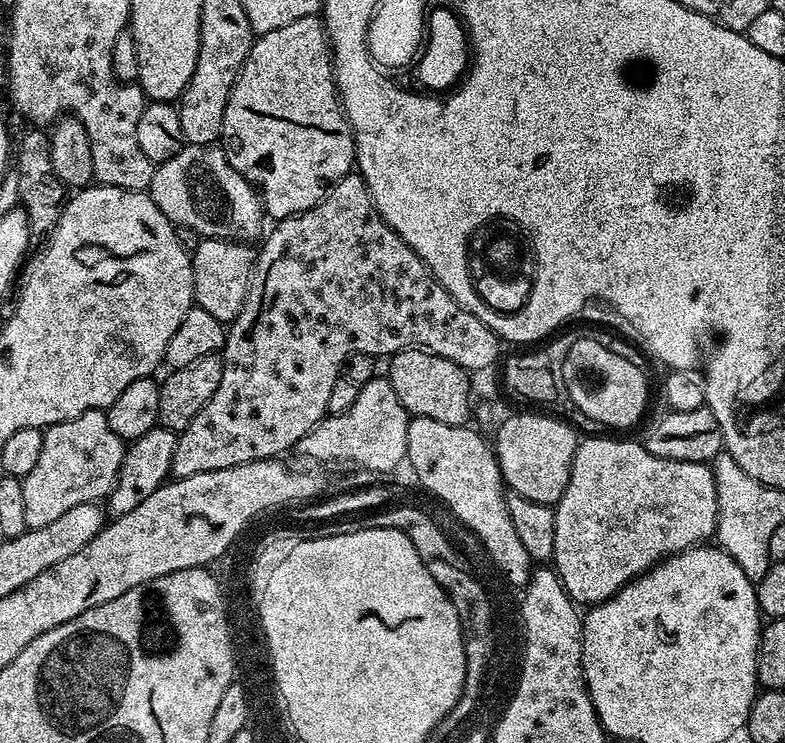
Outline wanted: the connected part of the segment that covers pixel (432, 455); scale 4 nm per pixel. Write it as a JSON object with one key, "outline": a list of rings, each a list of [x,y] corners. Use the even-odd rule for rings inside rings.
{"outline":[[[414,416],[408,422],[408,454],[407,463],[412,463],[420,484],[428,492],[433,492],[474,535],[480,539],[486,555],[492,559],[492,564],[512,584],[523,586],[532,577],[534,562],[530,554],[526,554],[518,534],[514,530],[514,522],[510,518],[506,485],[500,479],[500,467],[491,443],[488,444],[472,429],[472,426],[462,424],[447,424],[434,422],[434,418]]]}

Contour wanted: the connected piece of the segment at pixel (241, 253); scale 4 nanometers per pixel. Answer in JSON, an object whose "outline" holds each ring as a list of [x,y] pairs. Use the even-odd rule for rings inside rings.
{"outline":[[[204,238],[199,241],[196,252],[191,253],[194,270],[194,304],[206,310],[213,318],[218,318],[225,326],[238,318],[246,302],[252,272],[256,269],[257,249],[251,243],[239,240],[214,240]]]}

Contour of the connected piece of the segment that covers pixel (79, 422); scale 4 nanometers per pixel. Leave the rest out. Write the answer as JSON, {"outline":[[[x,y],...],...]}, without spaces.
{"outline":[[[95,408],[86,410],[86,414],[78,414],[78,418],[70,418],[66,422],[58,422],[54,426],[43,429],[42,455],[34,470],[23,477],[24,497],[26,498],[26,522],[29,528],[41,528],[54,522],[60,515],[66,514],[74,506],[94,504],[103,501],[116,487],[116,479],[122,466],[126,442],[110,430],[107,411]]]}

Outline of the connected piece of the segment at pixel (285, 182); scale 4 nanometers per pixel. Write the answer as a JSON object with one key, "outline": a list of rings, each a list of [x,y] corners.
{"outline":[[[319,15],[298,18],[298,22],[278,26],[278,30],[270,30],[253,39],[250,54],[246,54],[246,62],[240,68],[236,76],[236,85],[232,87],[232,93],[226,102],[226,114],[222,114],[222,130],[218,144],[224,149],[230,166],[234,166],[234,170],[238,170],[238,174],[245,176],[252,183],[253,188],[260,193],[260,203],[273,221],[285,220],[288,216],[296,216],[300,212],[310,210],[328,193],[332,185],[337,184],[347,172],[353,171],[356,163],[356,143],[352,137],[352,128],[344,117],[340,95],[336,92],[336,79],[332,77],[332,50],[328,43],[323,19]]]}

